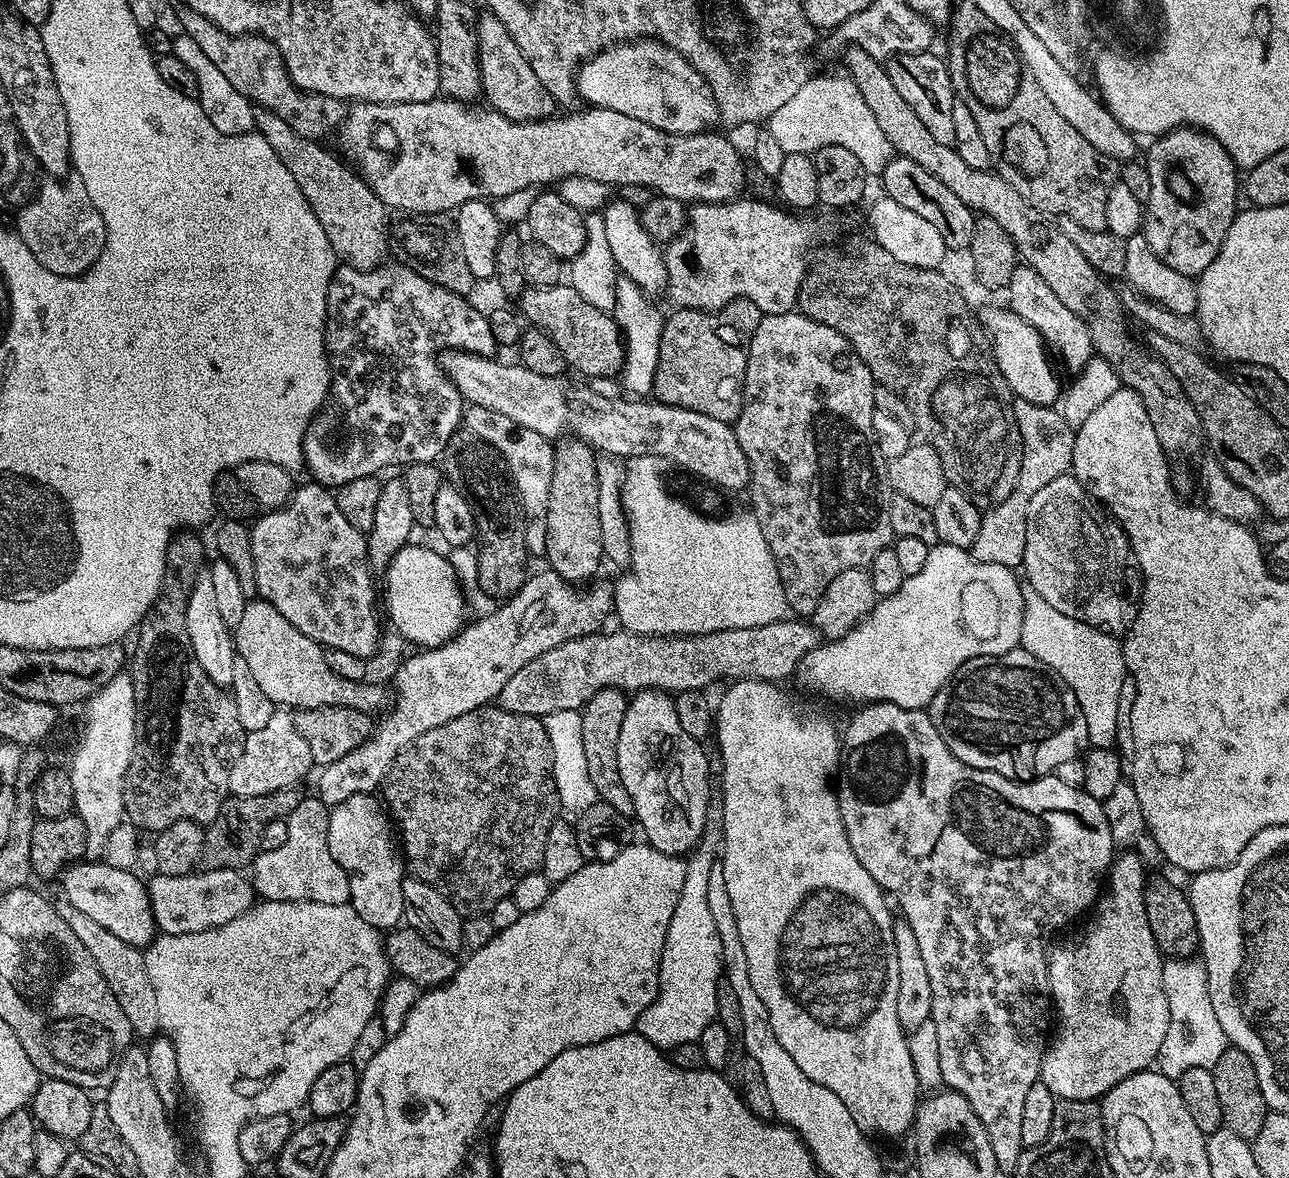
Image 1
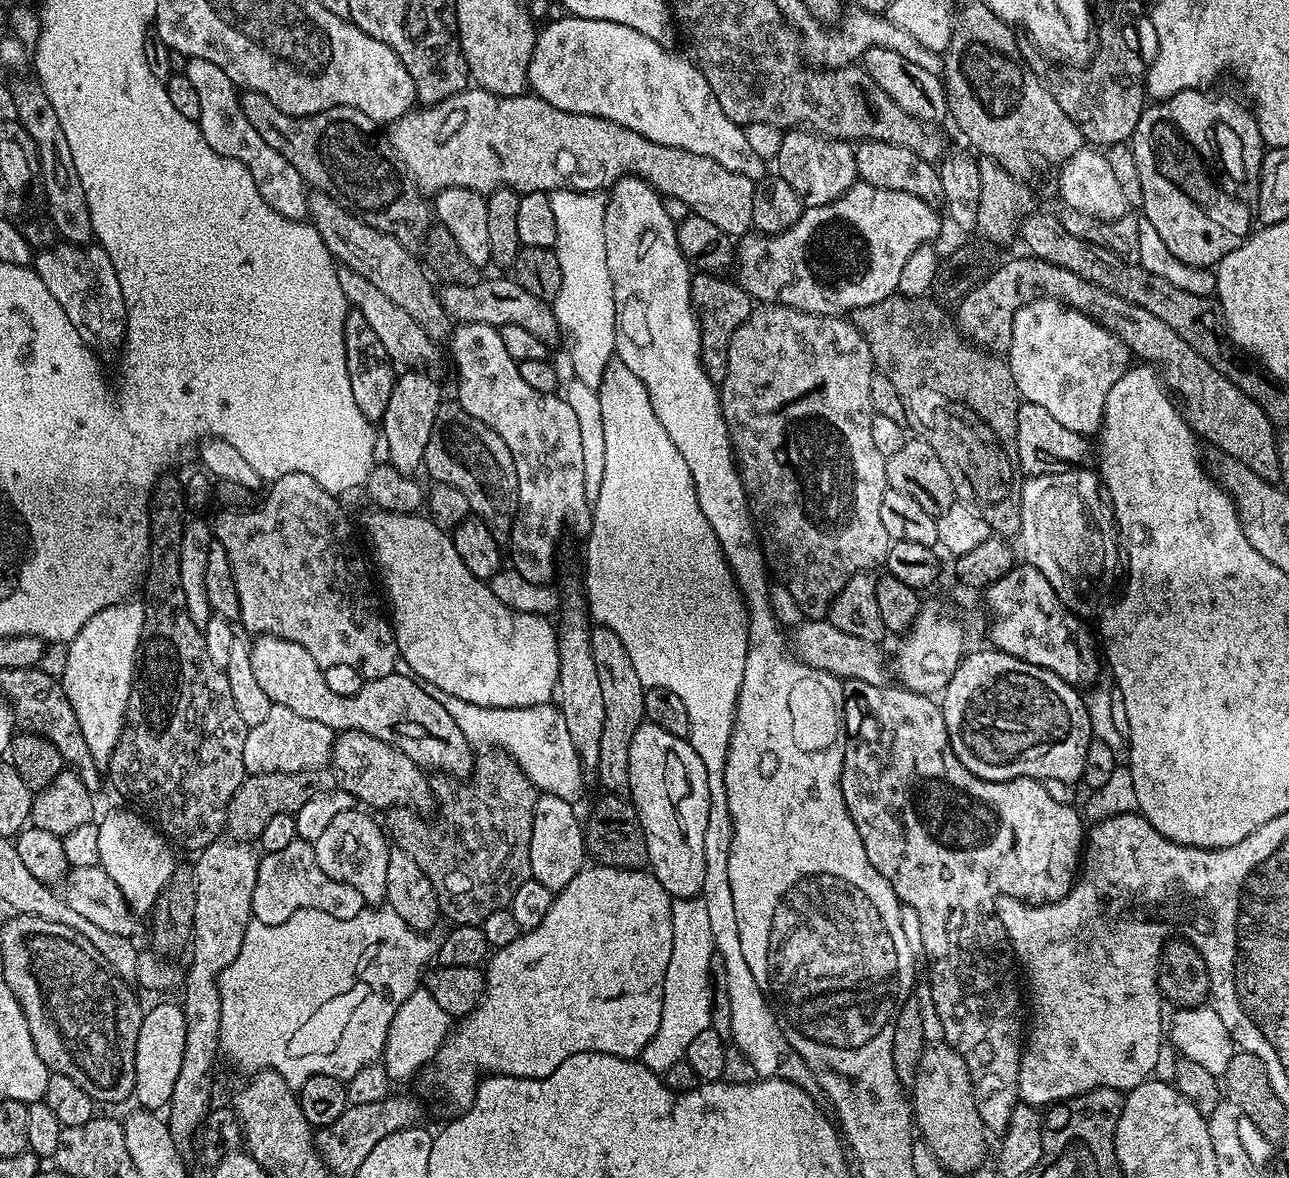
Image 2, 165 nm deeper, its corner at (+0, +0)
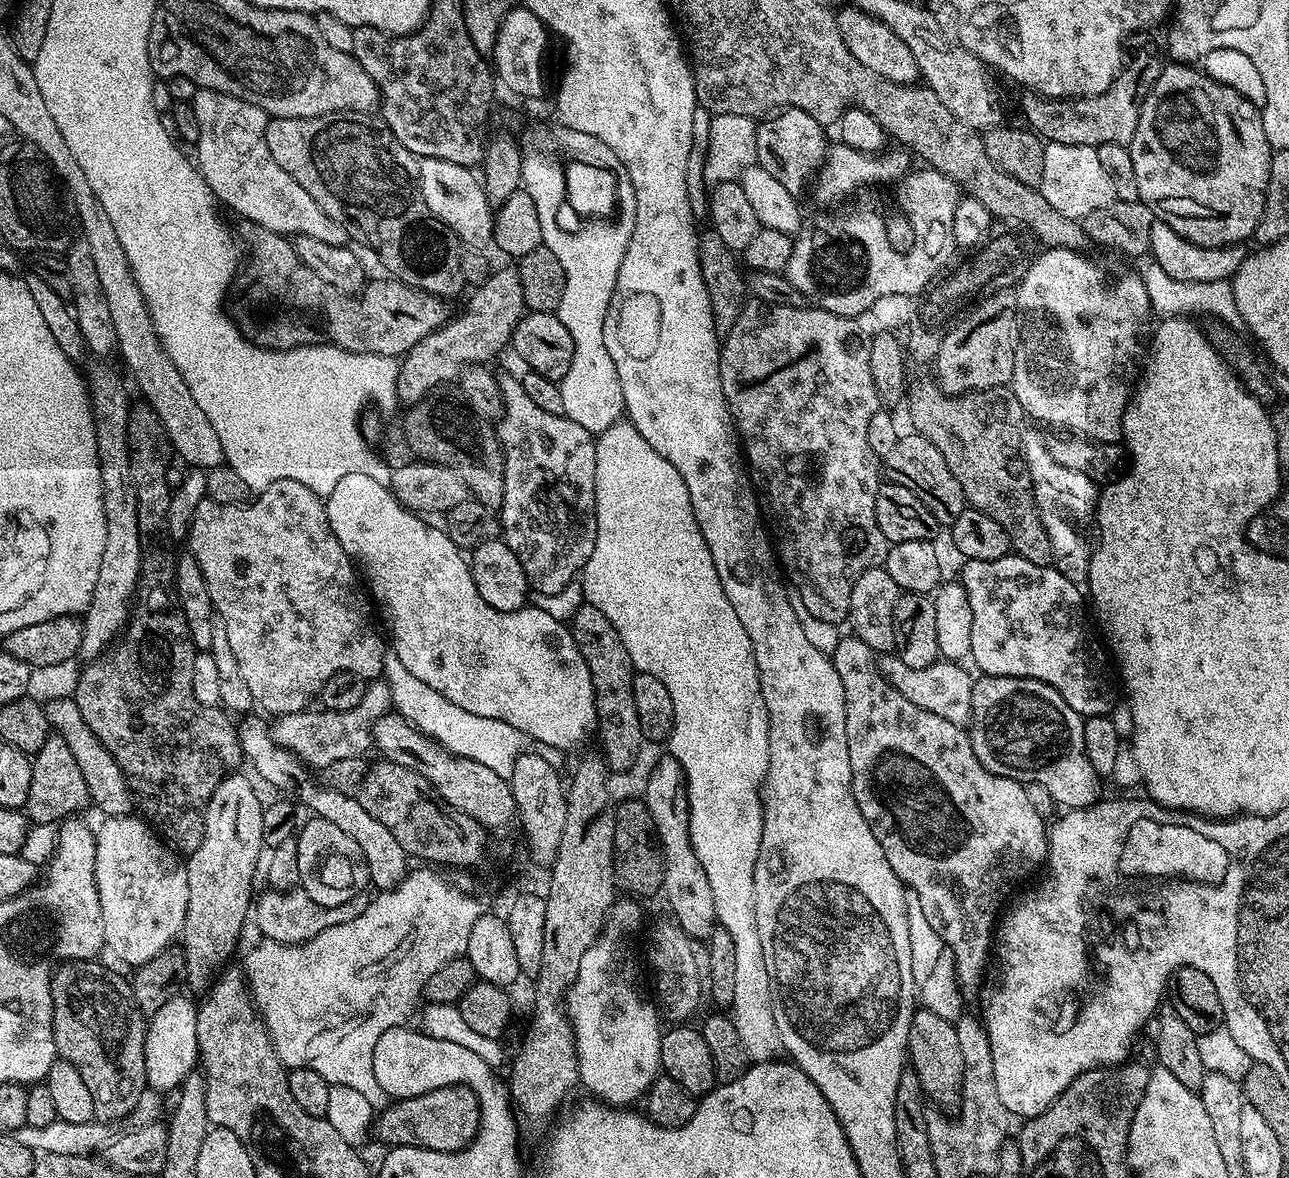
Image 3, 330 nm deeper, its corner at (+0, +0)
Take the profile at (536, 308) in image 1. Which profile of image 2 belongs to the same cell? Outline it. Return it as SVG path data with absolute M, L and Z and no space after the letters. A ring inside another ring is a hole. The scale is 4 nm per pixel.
M482 278L474 286L449 284L443 290L445 292L439 293L440 305L453 321L461 324L488 323L496 329L500 329L504 324L523 326L525 330L530 330L530 334L534 334L534 338L549 346L555 345L555 340L562 336L562 329L552 313L551 303L538 299L534 294L530 294L530 290L522 290L522 286L517 284L515 279Z

